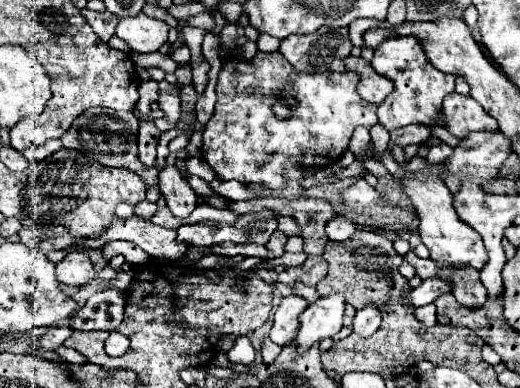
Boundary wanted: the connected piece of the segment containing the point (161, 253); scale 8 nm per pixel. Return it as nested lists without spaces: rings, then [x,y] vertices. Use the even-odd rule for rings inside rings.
[[[139,216],[131,218],[117,218],[99,238],[77,240],[77,248],[99,250],[113,240],[127,240],[141,246],[149,256],[161,260],[181,260],[187,252],[187,244],[177,242],[177,230],[155,226],[149,220]]]

